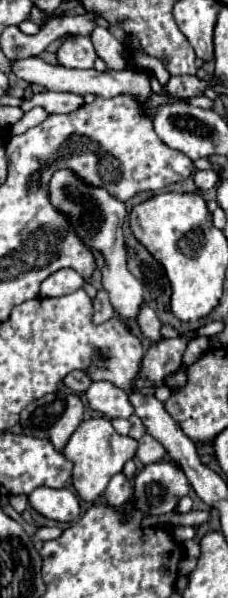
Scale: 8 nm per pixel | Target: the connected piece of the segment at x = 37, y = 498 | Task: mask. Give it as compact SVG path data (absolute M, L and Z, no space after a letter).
M38 487L36 491L30 493L28 501L40 515L54 521L70 523L70 521L76 521L80 515L78 495L68 487L62 487L62 489Z

